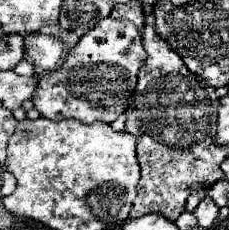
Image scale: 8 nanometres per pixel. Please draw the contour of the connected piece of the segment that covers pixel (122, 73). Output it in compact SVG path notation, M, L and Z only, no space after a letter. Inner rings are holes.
M104 17L94 29L80 37L76 47L68 53L62 69L38 77L38 85L32 95L34 107L42 117L52 121L78 119L82 123L112 123L128 109L130 97L136 89L136 75L144 61L146 51L136 25L126 19Z

